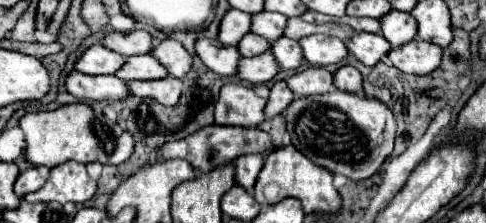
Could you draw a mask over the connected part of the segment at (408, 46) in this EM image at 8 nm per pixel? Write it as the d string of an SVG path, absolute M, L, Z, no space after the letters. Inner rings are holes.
M412 39L412 41L404 43L402 47L392 49L388 53L388 59L402 73L428 75L440 65L442 49L438 45L428 45L426 41Z

